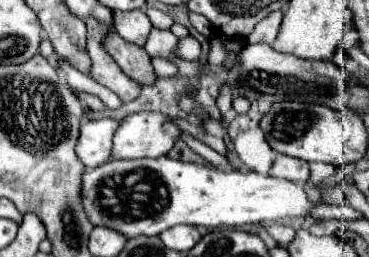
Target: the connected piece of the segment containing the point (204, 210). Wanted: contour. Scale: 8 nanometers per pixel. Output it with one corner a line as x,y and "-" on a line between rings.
168,156
140,160
108,160
82,174
82,206
94,226
112,228
126,238
140,234
158,236
178,226
244,226
262,220
282,220
286,216
304,216
314,204
306,198
302,186
258,172
218,170
214,166
190,164

